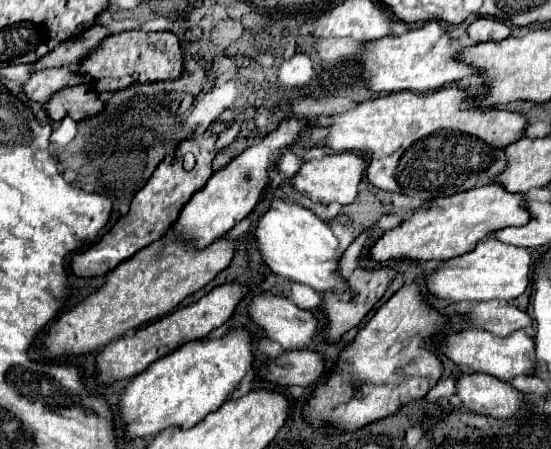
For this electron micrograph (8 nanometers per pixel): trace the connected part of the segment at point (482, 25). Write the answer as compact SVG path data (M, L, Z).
M479 17L469 25L467 33L475 43L483 43L483 41L501 41L511 35L511 29L501 21Z

